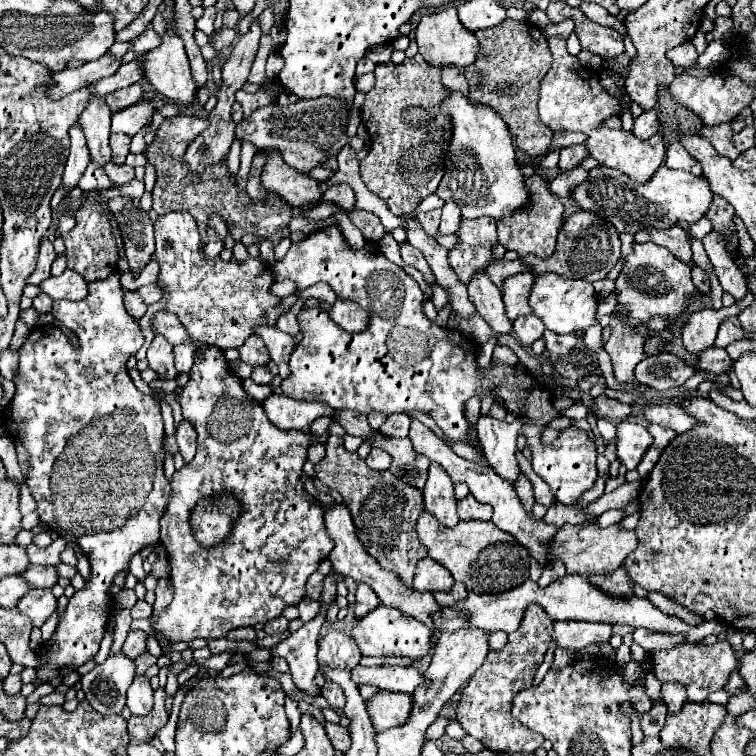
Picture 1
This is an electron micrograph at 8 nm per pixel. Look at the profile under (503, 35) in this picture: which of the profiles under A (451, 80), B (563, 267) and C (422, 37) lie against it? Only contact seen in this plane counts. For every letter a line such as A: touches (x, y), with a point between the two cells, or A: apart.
A: touches (467, 83)
B: apart
C: touches (476, 54)

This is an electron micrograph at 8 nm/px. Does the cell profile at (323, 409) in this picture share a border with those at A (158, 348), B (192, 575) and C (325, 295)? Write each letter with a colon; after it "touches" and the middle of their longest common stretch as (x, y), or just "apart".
A: apart
B: touches (276, 425)
C: apart

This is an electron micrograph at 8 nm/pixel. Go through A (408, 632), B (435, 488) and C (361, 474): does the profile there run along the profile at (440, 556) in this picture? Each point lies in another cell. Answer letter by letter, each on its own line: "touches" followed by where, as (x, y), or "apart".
A: apart
B: touches (438, 519)
C: touches (418, 536)

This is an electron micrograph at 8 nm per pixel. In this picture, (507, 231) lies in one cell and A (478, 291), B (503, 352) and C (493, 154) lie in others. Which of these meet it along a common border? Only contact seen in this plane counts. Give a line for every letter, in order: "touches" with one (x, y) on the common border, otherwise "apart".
A: apart
B: apart
C: touches (520, 208)

